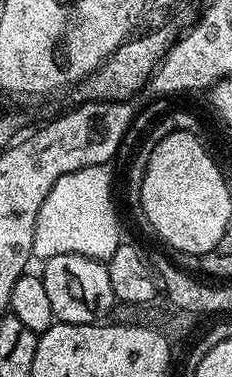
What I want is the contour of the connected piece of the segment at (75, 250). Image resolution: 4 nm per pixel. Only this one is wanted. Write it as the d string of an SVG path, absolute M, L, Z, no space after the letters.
M108 165L86 167L70 175L62 175L38 211L34 227L33 254L47 259L54 255L86 255L96 261L107 262L121 245L120 221L112 202L112 173Z

